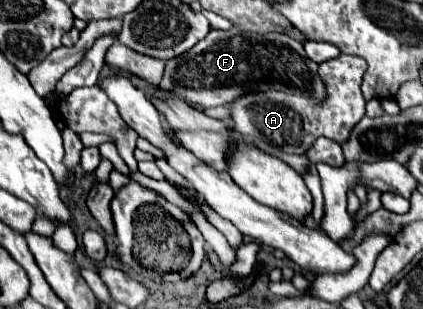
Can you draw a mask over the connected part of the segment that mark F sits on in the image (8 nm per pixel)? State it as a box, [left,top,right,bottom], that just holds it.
[160,30,326,106]

